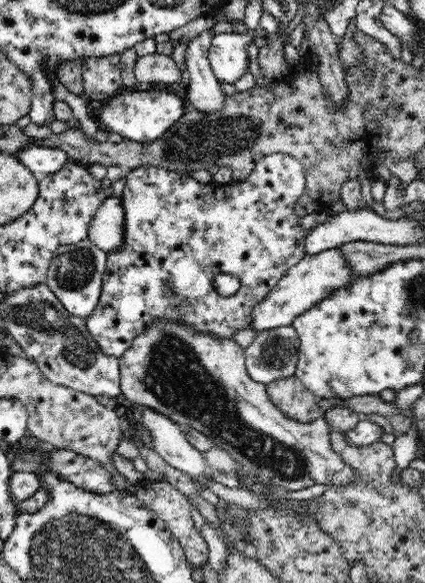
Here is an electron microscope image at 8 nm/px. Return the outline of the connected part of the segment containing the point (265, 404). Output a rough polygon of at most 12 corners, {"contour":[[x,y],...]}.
{"contour":[[160,318],[121,395],[286,491],[350,484],[324,415],[286,416],[245,348]]}

